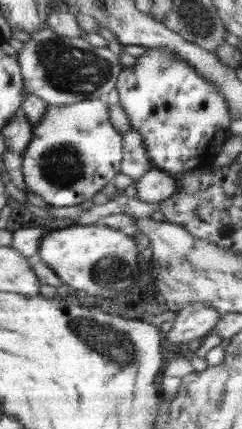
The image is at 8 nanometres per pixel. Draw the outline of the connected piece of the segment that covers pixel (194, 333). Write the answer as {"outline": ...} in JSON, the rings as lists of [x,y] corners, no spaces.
{"outline":[[[208,302],[186,304],[184,308],[176,313],[177,317],[173,321],[173,327],[166,333],[166,338],[171,344],[183,345],[185,347],[192,339],[203,340],[208,336],[222,316]]]}

